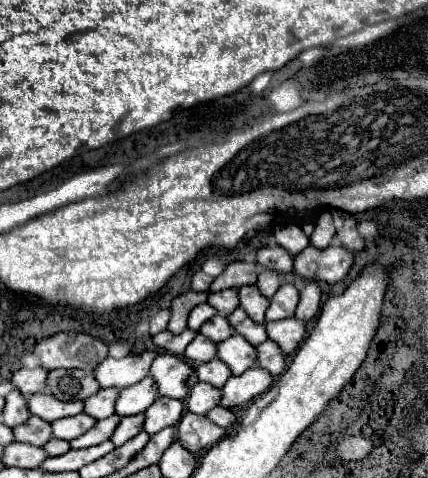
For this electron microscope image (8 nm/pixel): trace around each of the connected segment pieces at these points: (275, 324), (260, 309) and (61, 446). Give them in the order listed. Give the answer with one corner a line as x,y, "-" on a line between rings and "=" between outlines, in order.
296,317
266,323
266,331
268,331
268,337
272,341
276,341
286,355
290,355
306,335
304,323
300,319
296,319
=
244,285
244,287
240,287
238,295
240,295
240,305
248,313
248,317
252,317
256,323
264,323
264,313
266,313
270,301
258,291
258,287
=
50,439
48,445
44,445
44,449
50,457
56,457
56,455
64,455
70,447
68,447
68,441
64,439

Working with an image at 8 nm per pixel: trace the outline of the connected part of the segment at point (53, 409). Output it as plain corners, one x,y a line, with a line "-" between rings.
36,393
28,397
28,405
30,405
30,413
38,415
40,419
52,423
60,417
68,417
68,415
76,415
84,411
84,401
60,401
54,395
46,395
46,393

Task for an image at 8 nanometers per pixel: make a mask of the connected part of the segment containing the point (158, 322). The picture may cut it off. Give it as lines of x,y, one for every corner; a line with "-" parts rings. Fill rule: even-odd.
168,309
158,311
158,313
150,319
150,335
156,335
156,333
164,331
166,325
168,325
168,321
170,321
170,311
168,311

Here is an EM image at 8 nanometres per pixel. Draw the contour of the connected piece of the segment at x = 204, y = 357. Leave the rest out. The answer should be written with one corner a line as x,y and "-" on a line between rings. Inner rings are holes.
196,335
196,339
186,347
186,357
194,363
206,363
216,357
216,343
206,339
204,335

